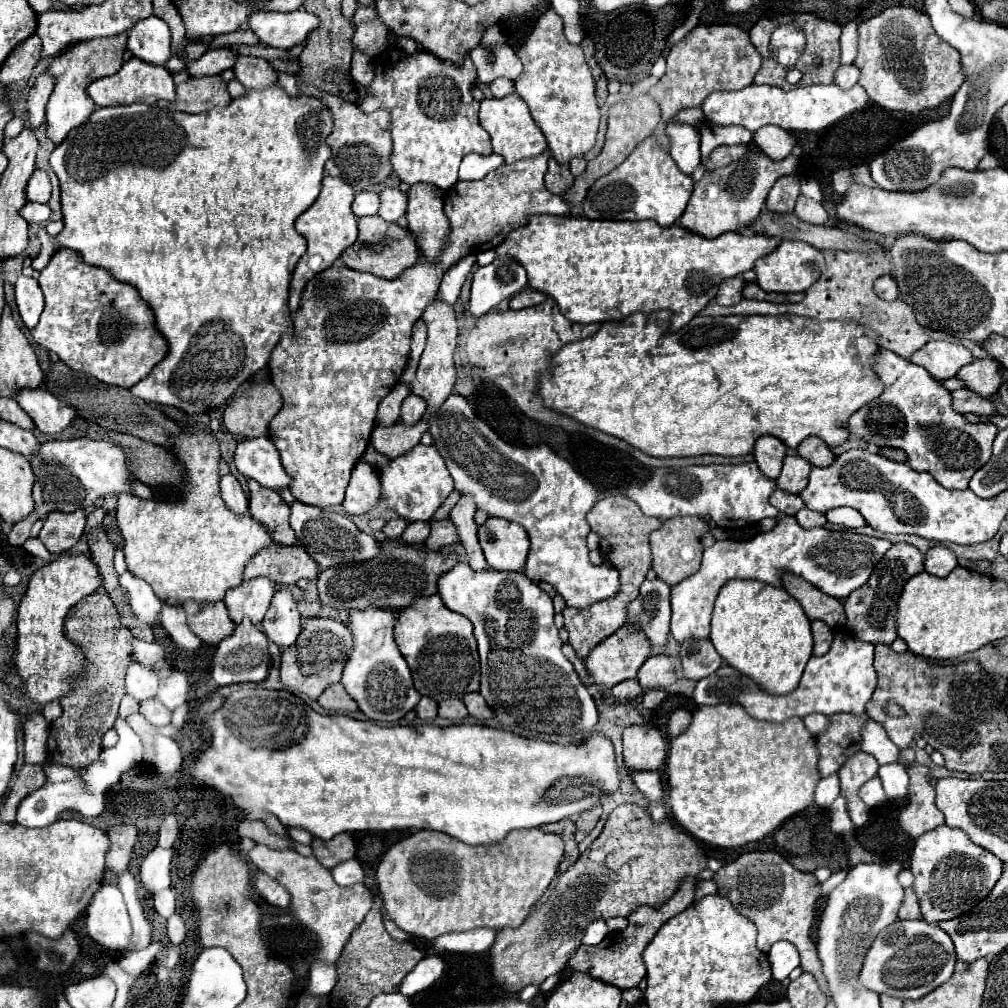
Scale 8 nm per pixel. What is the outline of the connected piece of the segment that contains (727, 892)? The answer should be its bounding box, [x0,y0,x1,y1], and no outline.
[714,851,830,999]

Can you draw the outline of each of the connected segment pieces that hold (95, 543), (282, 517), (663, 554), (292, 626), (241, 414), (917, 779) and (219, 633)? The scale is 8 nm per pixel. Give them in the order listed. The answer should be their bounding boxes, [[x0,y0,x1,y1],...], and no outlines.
[[88,529,126,609],[248,479,296,545],[650,517,710,587],[262,591,302,649],[224,383,282,437],[898,765,944,837],[184,601,234,645]]

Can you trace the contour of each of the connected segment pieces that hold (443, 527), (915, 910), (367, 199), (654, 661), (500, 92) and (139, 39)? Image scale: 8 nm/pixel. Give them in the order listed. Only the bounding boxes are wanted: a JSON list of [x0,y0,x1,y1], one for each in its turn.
[[426,519,458,551],[898,887,922,919],[352,191,380,217],[638,655,676,691],[488,77,514,99],[128,17,172,65]]

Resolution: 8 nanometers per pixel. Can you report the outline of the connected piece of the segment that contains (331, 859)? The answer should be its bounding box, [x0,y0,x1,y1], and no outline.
[312,833,356,869]

